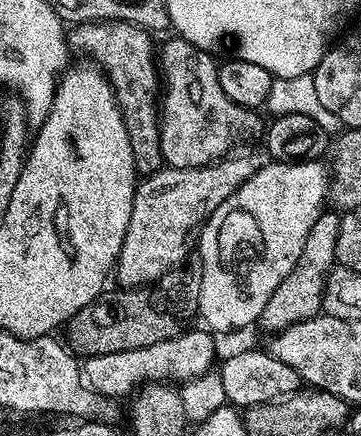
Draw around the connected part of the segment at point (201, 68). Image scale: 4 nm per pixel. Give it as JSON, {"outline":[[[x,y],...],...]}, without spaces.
{"outline":[[[170,36],[170,41],[159,49],[159,73],[163,78],[163,96],[159,101],[159,120],[161,122],[161,160],[170,169],[194,169],[210,165],[228,157],[244,141],[253,141],[266,132],[267,125],[261,122],[261,113],[255,109],[244,109],[227,97],[217,78],[218,62],[214,54],[206,49],[195,47],[181,37]]]}

